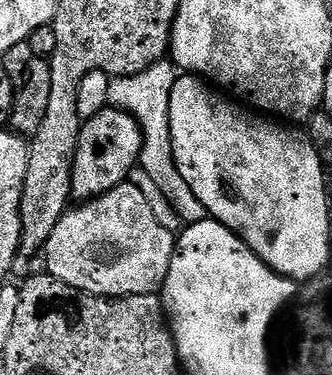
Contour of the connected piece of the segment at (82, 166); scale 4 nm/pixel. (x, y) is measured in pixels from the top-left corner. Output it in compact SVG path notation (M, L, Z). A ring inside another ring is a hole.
M108 105L97 117L86 120L79 128L79 144L71 178L71 197L75 201L94 199L109 189L128 182L128 175L137 166L143 134L129 113Z

